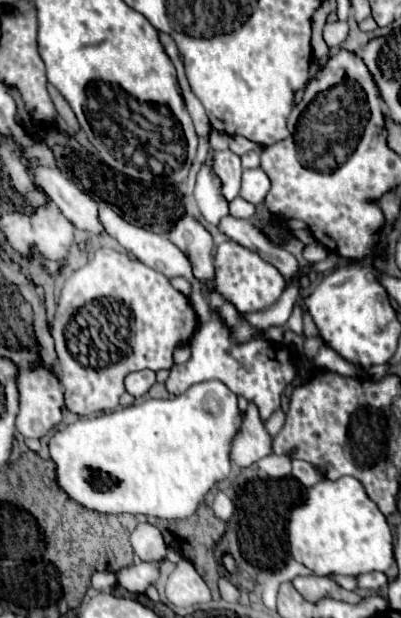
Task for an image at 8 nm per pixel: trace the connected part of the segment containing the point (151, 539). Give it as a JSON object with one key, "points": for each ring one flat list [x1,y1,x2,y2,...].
{"points":[[141,523,131,533,131,545,141,561,161,561,167,553,167,545,163,541,161,531,149,523]]}

